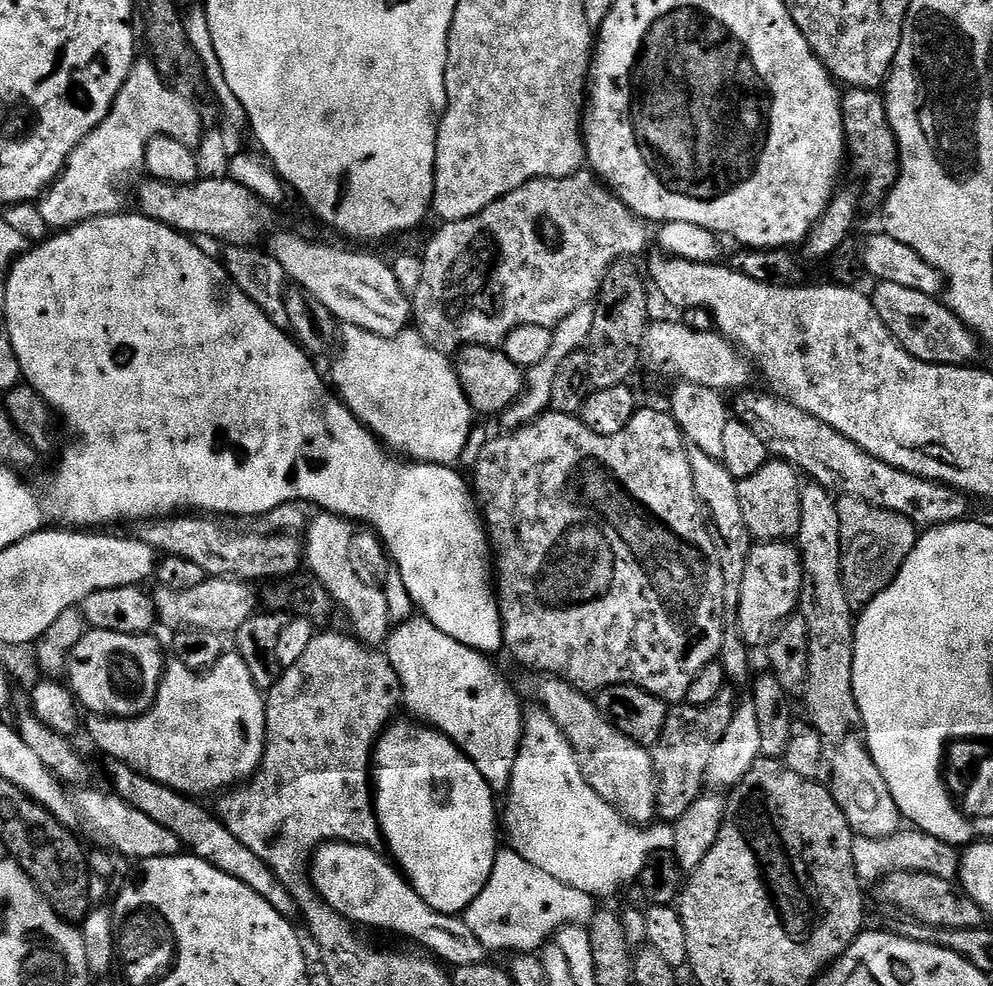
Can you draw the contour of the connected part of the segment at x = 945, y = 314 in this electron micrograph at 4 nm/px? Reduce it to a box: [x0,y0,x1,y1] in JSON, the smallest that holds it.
[870,282,977,366]

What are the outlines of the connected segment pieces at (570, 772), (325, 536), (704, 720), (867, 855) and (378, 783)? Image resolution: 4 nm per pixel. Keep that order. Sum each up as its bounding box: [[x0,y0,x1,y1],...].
[[502,707,674,898],[302,511,390,646],[651,686,738,822],[852,830,961,882],[372,719,498,916]]

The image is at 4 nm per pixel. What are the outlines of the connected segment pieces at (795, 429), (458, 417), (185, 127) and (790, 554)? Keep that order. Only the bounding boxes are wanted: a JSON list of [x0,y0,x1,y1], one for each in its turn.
[[735,391,969,530],[331,324,474,465],[38,58,204,230],[736,542,804,649]]

